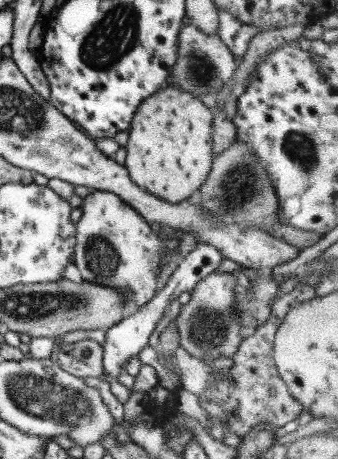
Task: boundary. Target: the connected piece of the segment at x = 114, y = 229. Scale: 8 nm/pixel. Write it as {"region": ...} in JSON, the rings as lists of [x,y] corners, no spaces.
{"region":[[[92,190],[82,199],[82,210],[76,227],[76,244],[73,246],[73,264],[84,281],[91,281],[100,286],[124,290],[128,299],[124,299],[124,316],[140,310],[156,289],[155,277],[161,266],[162,242],[154,235],[151,224],[146,223],[138,213],[127,206],[116,194]]]}

